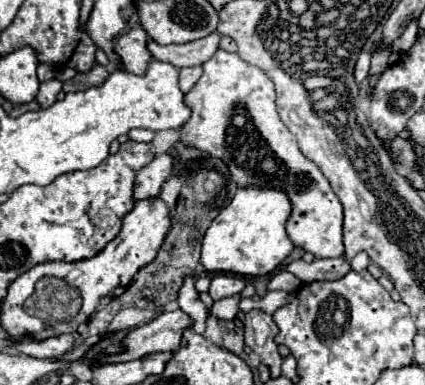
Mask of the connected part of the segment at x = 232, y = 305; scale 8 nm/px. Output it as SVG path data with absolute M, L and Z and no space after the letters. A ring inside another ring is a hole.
M239 295L235 297L227 297L221 301L215 301L215 305L211 307L211 315L215 315L217 319L233 319L239 311Z

